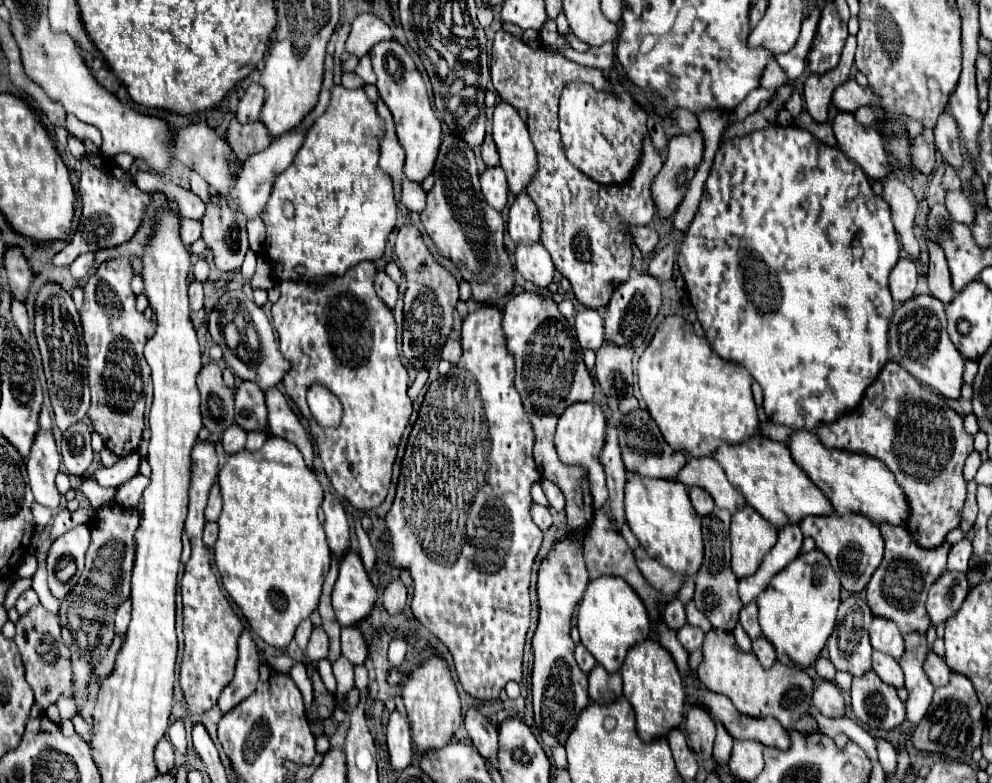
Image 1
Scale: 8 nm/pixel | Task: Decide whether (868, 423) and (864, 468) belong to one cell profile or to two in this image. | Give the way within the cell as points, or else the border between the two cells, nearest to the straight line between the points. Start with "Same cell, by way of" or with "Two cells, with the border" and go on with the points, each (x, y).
Two cells, with the border (839, 449), (841, 451), (849, 451), (852, 454), (863, 454), (868, 458), (880, 459), (887, 466), (887, 469), (892, 472)

